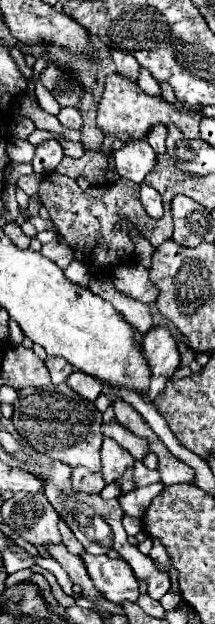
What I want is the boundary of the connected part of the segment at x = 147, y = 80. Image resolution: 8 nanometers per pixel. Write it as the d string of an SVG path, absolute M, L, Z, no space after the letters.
M140 70L140 76L138 76L138 86L142 92L146 94L154 94L154 96L160 96L162 90L160 90L160 84L154 80L154 76L148 72L148 70Z

